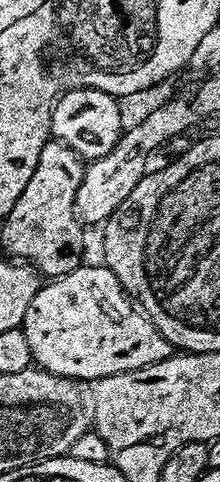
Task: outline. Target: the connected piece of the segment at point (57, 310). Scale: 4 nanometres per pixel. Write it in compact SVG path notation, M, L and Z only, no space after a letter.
M102 263L88 264L43 284L30 301L21 329L26 335L33 362L56 376L70 377L75 381L93 381L128 370L138 370L172 357L174 346L157 331L152 321L135 307L117 276Z

